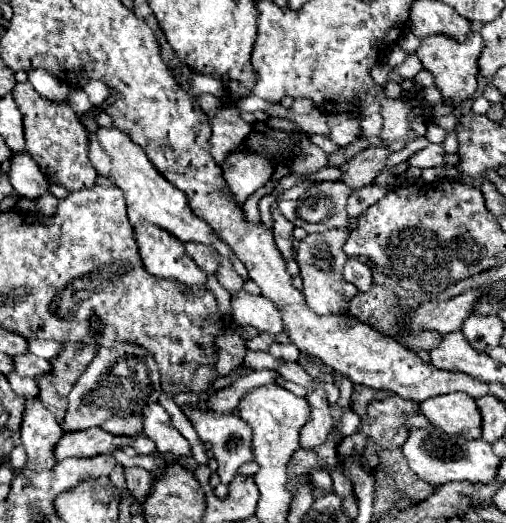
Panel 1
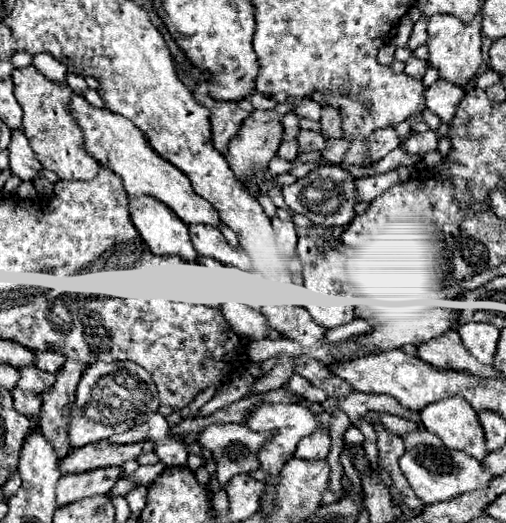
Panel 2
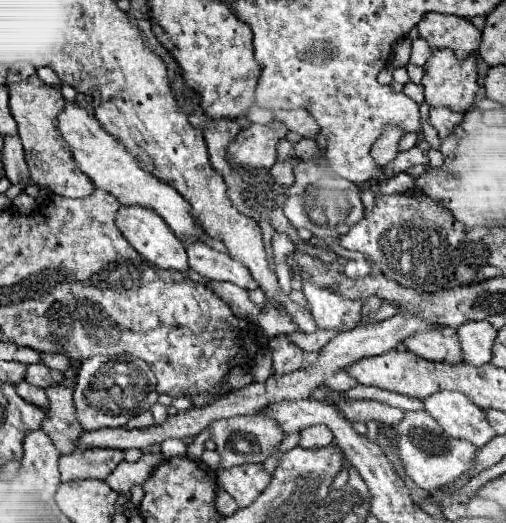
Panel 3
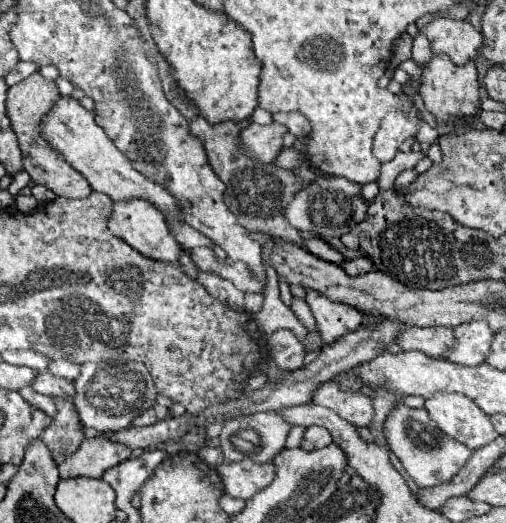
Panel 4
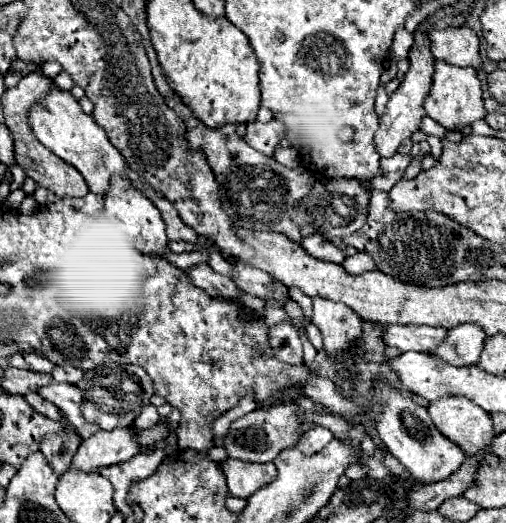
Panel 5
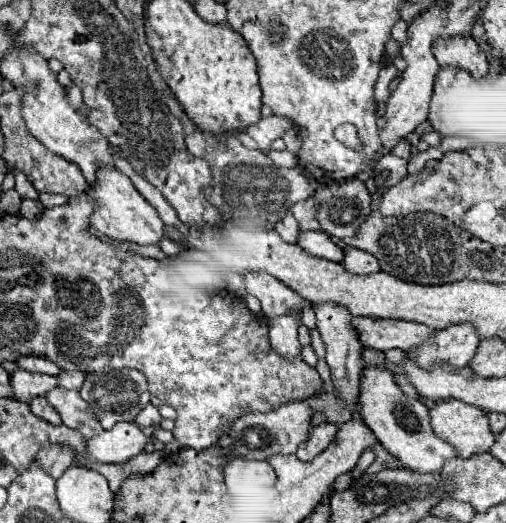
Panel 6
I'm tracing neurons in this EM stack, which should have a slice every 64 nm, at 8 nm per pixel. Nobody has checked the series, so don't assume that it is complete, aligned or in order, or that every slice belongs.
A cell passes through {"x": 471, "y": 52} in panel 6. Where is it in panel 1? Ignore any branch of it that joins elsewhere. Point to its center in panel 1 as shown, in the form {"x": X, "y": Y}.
{"x": 428, "y": 16}

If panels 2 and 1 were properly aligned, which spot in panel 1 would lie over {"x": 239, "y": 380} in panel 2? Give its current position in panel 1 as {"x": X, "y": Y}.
{"x": 240, "y": 370}

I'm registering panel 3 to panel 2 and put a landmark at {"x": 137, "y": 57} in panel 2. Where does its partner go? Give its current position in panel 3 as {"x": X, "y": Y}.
{"x": 136, "y": 70}

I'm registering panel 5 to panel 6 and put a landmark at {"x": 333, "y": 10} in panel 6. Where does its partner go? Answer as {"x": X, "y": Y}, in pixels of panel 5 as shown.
{"x": 333, "y": 10}

